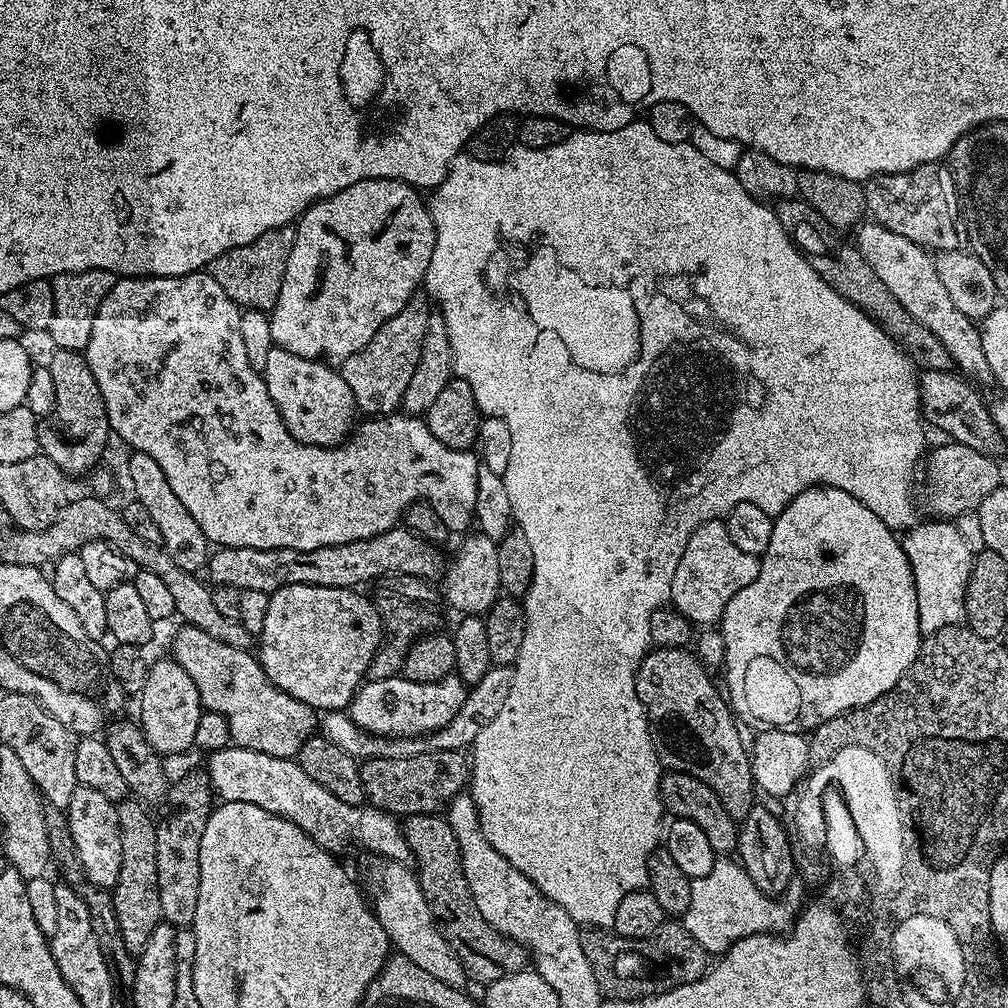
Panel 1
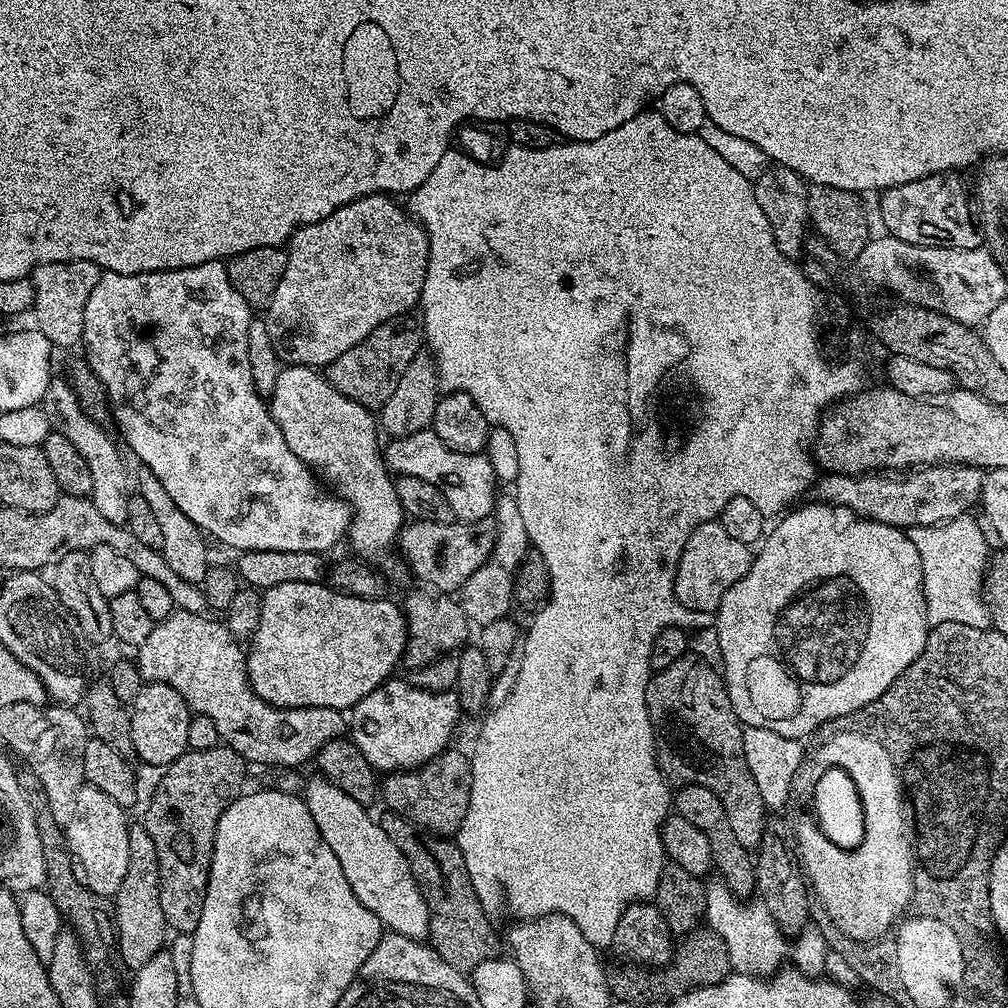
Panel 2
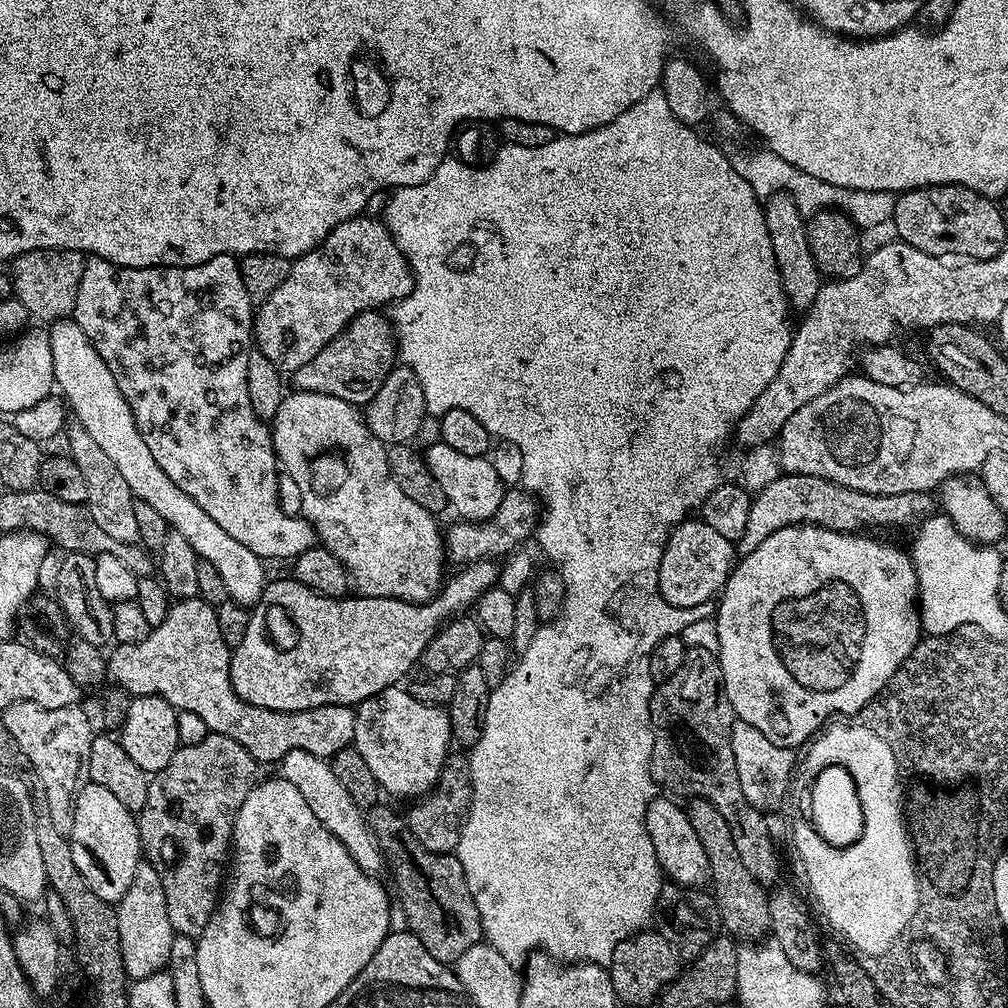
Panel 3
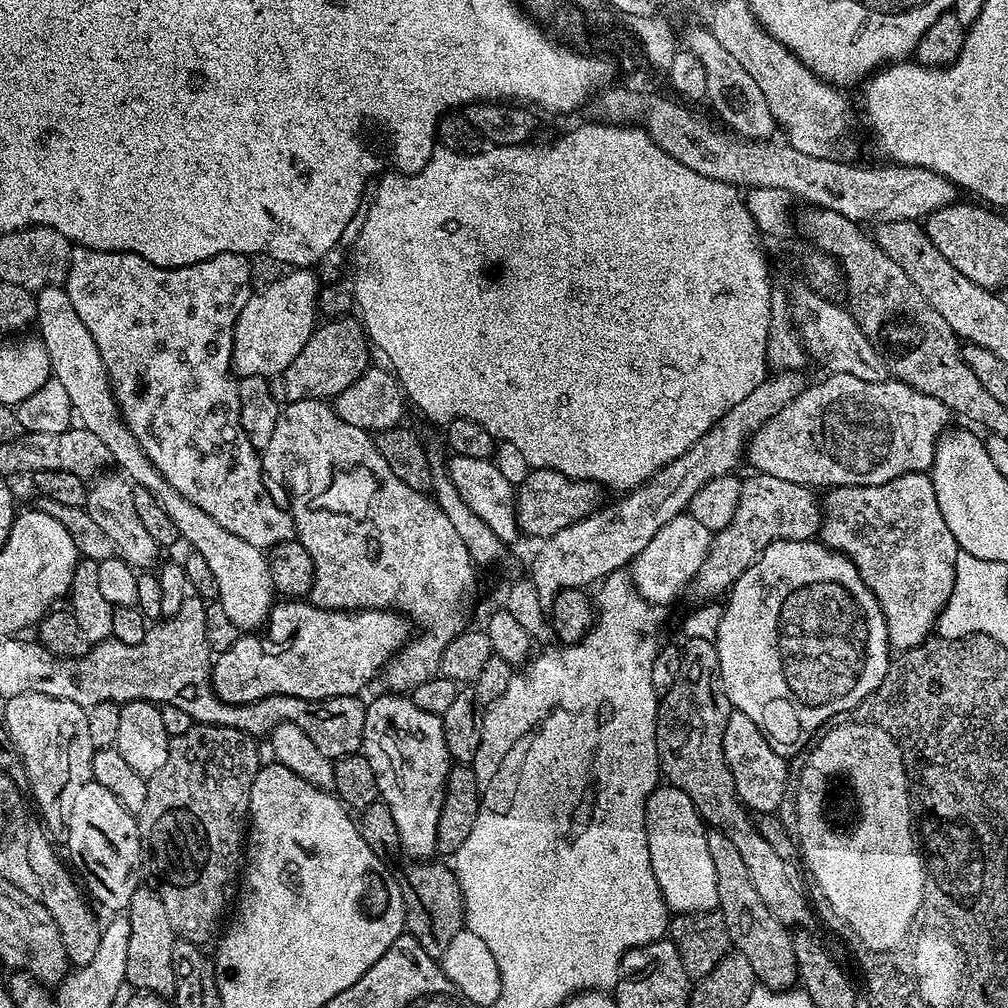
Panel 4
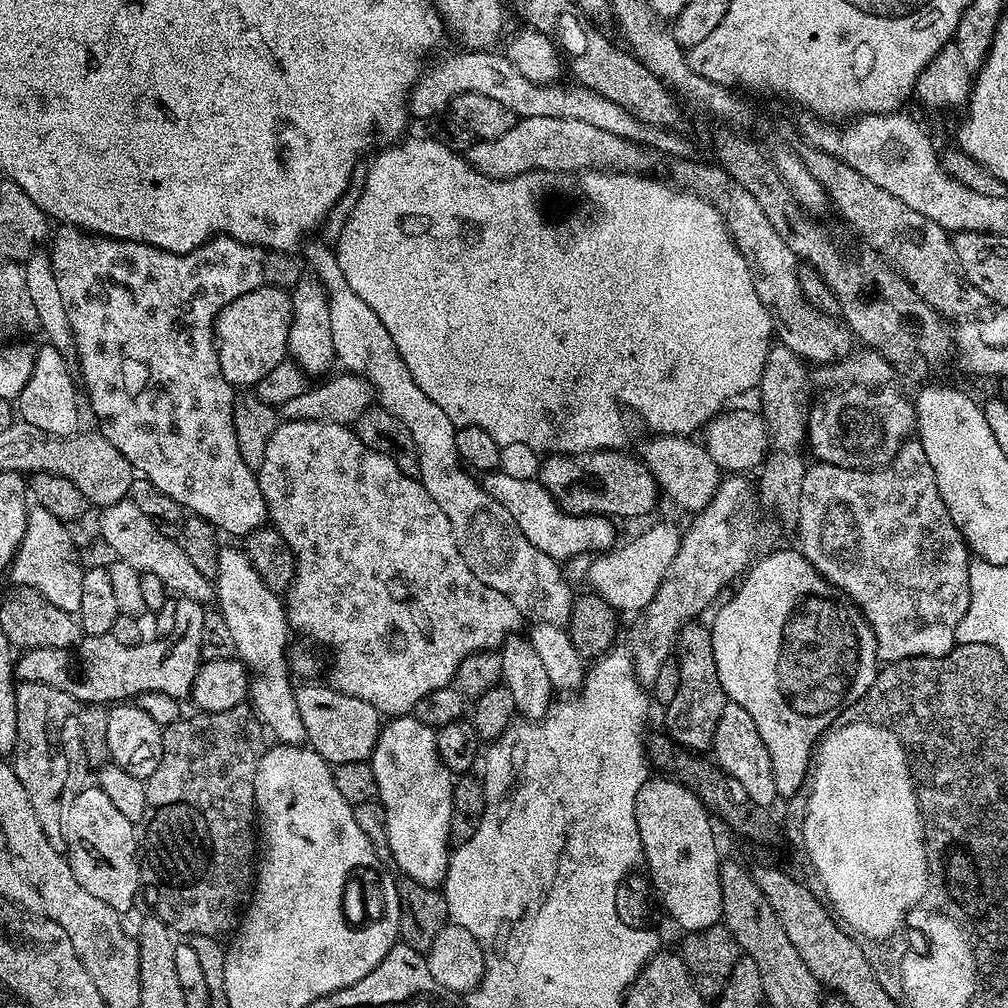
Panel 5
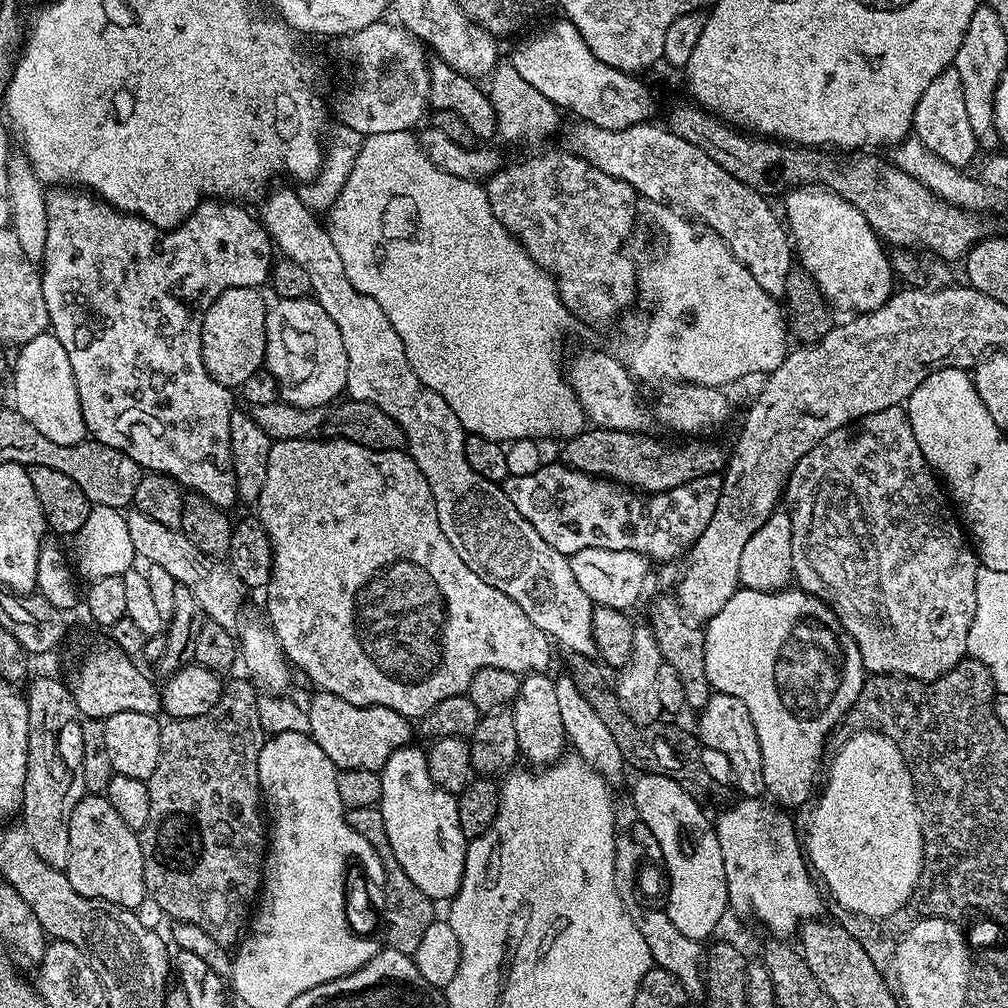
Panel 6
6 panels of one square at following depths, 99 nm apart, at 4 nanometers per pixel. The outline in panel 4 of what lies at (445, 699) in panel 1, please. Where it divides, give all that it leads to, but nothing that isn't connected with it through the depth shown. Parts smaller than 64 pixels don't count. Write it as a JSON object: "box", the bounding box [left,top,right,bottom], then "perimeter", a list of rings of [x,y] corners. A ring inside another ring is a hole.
{"box":[362,694,450,858],"perimeter":[[[387,694],[380,696],[373,704],[365,707],[366,726],[364,727],[364,747],[362,755],[374,769],[374,778],[378,778],[380,799],[390,806],[390,815],[394,818],[396,839],[399,847],[404,848],[408,858],[428,858],[436,852],[436,835],[438,834],[438,818],[442,814],[444,791],[448,785],[450,757],[446,750],[446,734],[441,717],[426,714],[414,706],[414,702],[404,694]]]}

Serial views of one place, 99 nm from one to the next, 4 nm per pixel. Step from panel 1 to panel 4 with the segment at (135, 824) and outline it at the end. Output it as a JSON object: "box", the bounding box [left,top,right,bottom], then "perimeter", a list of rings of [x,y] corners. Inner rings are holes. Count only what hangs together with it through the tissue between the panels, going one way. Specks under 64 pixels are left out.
{"box":[125,886,177,998],"perimeter":[[[141,886],[134,890],[134,898],[130,898],[126,909],[126,915],[130,924],[130,942],[127,947],[127,959],[126,959],[126,974],[125,978],[129,985],[133,984],[133,989],[143,990],[146,992],[151,992],[153,996],[162,996],[165,998],[170,998],[174,994],[174,961],[173,961],[173,951],[174,942],[177,940],[177,934],[174,929],[170,926],[170,918],[166,914],[166,906],[162,906],[162,898],[158,893],[156,893],[155,887],[152,886]]]}

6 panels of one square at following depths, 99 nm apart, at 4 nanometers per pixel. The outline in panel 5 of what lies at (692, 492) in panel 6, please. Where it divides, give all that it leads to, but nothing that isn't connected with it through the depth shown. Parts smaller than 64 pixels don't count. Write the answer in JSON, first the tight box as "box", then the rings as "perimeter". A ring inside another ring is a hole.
{"box":[482,470,617,562],"perimeter":[[[497,470],[483,473],[482,483],[490,498],[506,506],[518,530],[522,530],[522,534],[526,534],[526,538],[534,542],[538,550],[553,556],[558,562],[568,562],[573,557],[584,556],[588,552],[600,554],[617,543],[616,528],[612,525],[615,523],[609,517],[572,516],[569,512],[563,512],[555,498],[540,485],[539,479],[510,478],[510,474]]]}

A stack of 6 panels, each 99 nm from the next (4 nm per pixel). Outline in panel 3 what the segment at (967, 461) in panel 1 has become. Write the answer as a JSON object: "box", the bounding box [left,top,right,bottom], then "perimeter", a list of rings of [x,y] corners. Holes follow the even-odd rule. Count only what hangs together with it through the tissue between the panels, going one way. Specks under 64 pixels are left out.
{"box":[738,474,933,553],"perimeter":[[[781,474],[765,488],[752,496],[750,519],[746,522],[744,537],[738,542],[741,553],[754,550],[770,534],[795,524],[816,524],[819,528],[833,528],[836,532],[872,530],[868,528],[896,528],[899,524],[912,524],[933,515],[933,497],[926,492],[906,494],[862,494],[862,490],[850,490],[838,482],[826,478],[814,478],[810,474]]]}

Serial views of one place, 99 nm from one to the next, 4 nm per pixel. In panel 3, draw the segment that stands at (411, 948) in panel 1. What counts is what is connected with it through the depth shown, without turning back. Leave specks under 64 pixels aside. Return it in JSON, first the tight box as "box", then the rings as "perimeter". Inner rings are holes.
{"box":[278,750,385,874],"perimeter":[[[290,750],[278,761],[279,768],[282,779],[298,789],[298,794],[302,794],[306,806],[310,806],[314,818],[318,818],[318,822],[322,822],[322,826],[326,826],[326,830],[330,830],[330,834],[334,834],[334,838],[338,838],[338,842],[346,846],[350,858],[358,862],[362,871],[369,874],[385,871],[384,856],[380,853],[378,842],[368,826],[367,815],[354,802],[354,798],[350,798],[342,782],[338,782],[331,763],[325,757],[315,756],[306,750]]]}

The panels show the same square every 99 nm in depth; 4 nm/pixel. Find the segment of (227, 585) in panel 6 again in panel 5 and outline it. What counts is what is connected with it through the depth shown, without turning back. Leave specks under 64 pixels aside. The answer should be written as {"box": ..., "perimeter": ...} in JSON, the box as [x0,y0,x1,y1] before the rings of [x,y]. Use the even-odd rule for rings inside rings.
{"box":[98,498,215,603],"perimeter":[[[131,498],[112,503],[99,511],[98,526],[100,532],[117,559],[129,563],[141,573],[157,574],[168,590],[183,599],[207,603],[215,595],[213,581],[199,573],[187,557],[183,547],[175,537],[162,534],[160,530]]]}

